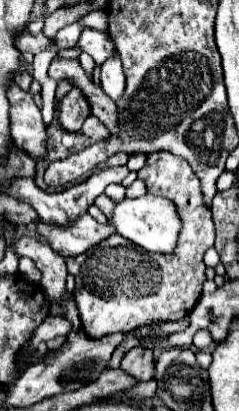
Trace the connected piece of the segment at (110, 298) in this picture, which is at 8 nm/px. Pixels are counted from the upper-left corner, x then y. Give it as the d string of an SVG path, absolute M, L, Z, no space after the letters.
M160 150L148 154L146 166L138 170L138 178L146 182L148 194L164 196L178 206L184 230L174 254L148 254L150 262L142 258L142 248L120 234L112 234L84 254L68 258L68 272L76 276L74 298L80 320L86 334L92 338L128 332L142 324L180 320L194 310L202 296L202 286L206 282L202 258L214 244L214 222L212 210L204 206L198 176L184 158Z

